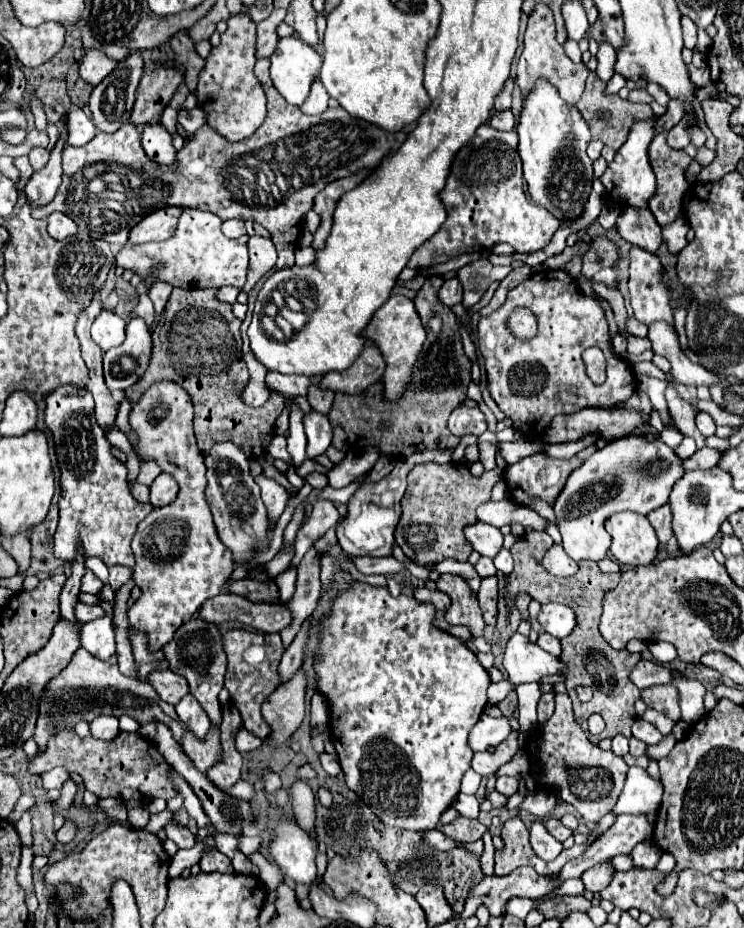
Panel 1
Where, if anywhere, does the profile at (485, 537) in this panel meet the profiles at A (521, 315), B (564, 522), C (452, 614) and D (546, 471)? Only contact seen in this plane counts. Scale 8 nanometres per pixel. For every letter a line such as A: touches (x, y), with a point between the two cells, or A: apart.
A: apart
B: apart
C: apart
D: apart

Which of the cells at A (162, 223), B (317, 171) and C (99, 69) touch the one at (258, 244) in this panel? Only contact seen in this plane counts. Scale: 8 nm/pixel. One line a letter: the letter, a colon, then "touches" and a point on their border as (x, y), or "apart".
A: apart
B: touches (273, 266)
C: apart

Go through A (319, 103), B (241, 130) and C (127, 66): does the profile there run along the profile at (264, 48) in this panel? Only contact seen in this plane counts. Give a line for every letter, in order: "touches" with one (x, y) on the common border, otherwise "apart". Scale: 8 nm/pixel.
A: apart
B: touches (254, 42)
C: apart

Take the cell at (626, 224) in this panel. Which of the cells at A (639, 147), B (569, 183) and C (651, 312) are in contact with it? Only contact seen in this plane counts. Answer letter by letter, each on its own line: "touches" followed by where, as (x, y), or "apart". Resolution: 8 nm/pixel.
A: touches (637, 209)
B: apart
C: touches (643, 249)

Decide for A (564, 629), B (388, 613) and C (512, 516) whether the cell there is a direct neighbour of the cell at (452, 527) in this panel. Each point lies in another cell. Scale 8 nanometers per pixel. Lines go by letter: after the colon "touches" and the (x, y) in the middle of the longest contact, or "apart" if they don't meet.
A: apart
B: apart
C: touches (478, 506)

